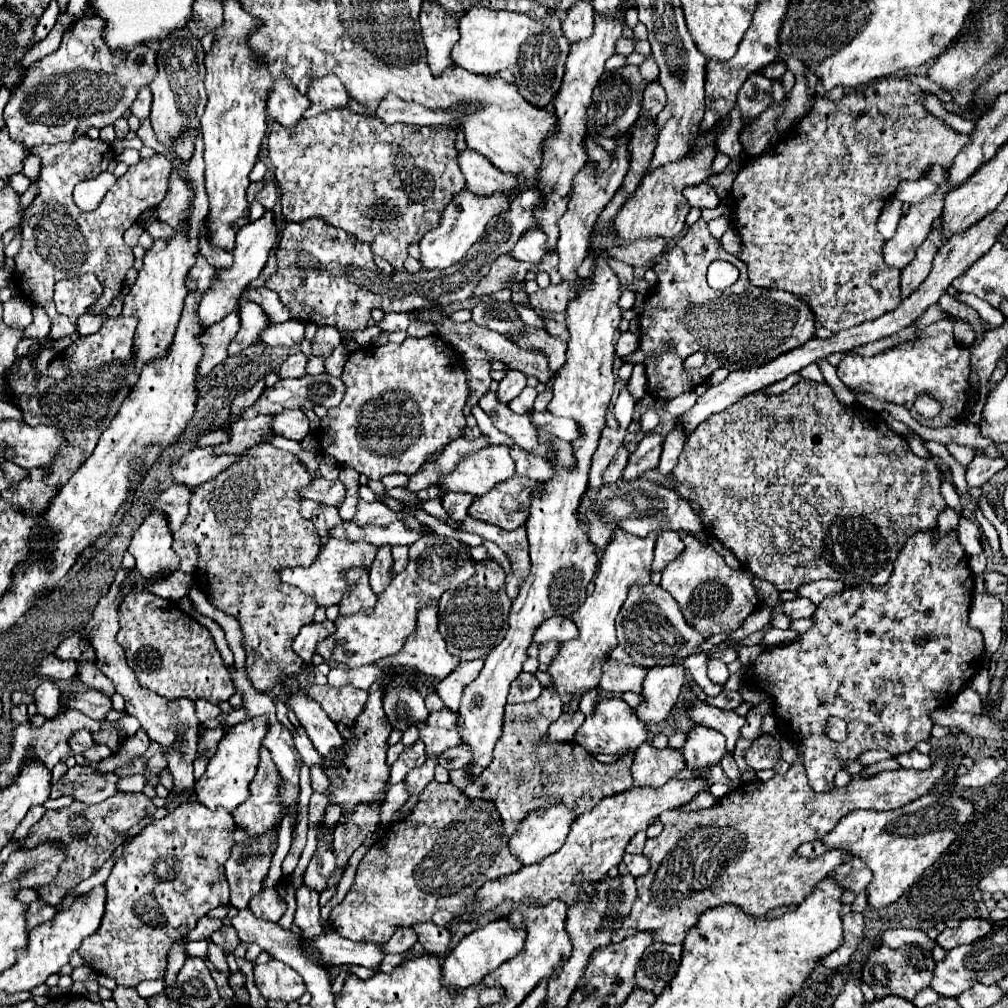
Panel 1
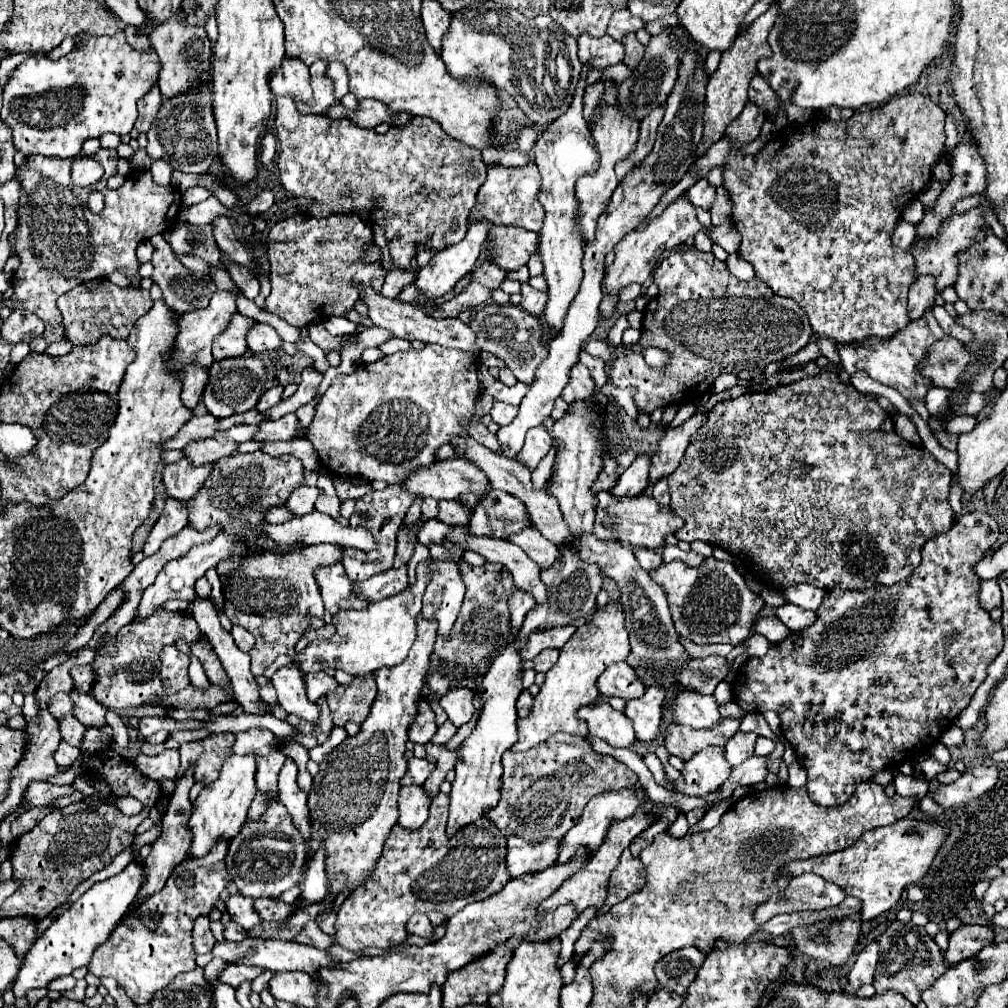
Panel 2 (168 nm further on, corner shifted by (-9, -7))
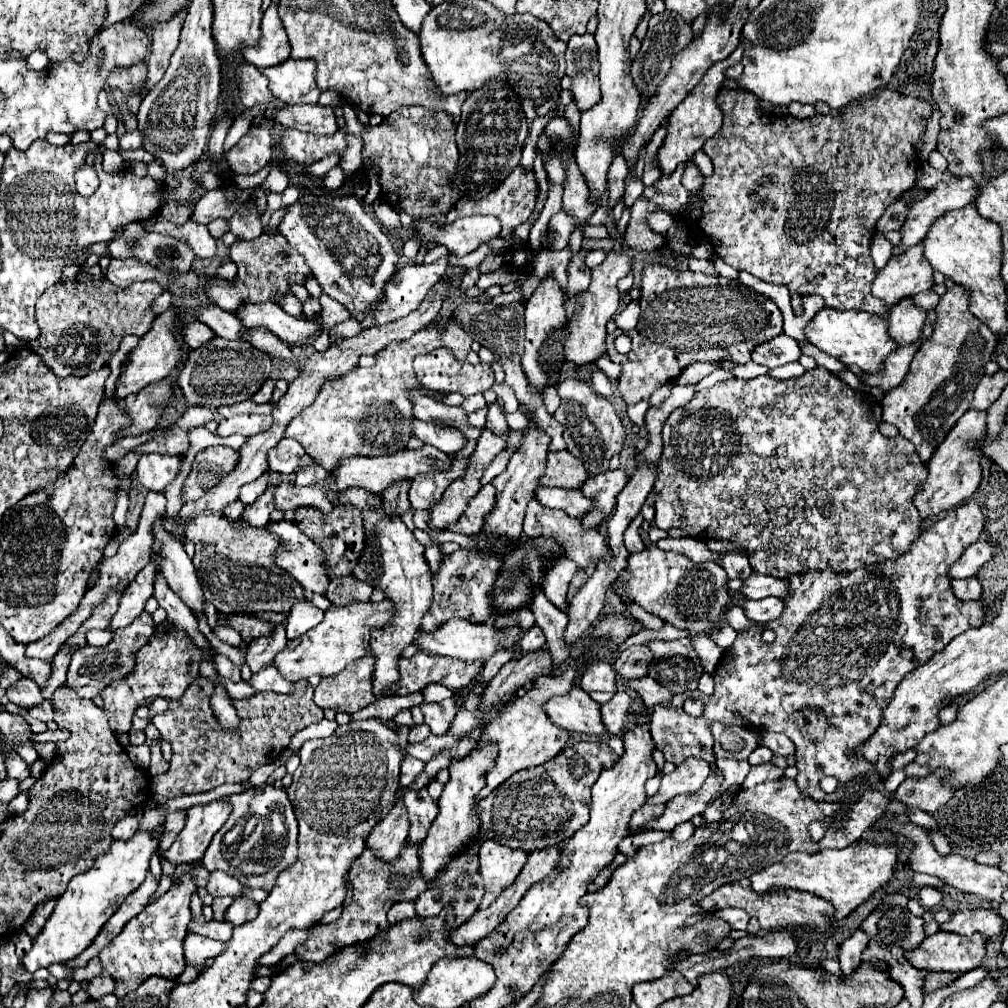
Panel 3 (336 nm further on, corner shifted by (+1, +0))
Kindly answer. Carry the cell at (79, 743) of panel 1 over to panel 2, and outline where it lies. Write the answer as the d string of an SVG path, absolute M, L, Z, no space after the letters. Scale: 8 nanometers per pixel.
M66 715L64 719L60 719L60 731L62 731L62 739L68 745L80 747L82 745L82 737L86 733L86 727L74 715Z

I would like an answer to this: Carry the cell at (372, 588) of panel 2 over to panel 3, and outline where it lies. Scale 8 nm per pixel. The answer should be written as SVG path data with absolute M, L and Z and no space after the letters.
M354 576L344 578L332 578L326 590L326 598L334 606L346 606L352 602L368 602L372 594L372 586L366 582L356 580Z

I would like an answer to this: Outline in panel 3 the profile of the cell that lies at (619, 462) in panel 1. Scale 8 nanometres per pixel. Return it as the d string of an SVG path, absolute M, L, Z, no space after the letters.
M568 450L548 452L546 472L540 480L540 486L558 486L558 488L580 488L588 478L586 466L576 460Z

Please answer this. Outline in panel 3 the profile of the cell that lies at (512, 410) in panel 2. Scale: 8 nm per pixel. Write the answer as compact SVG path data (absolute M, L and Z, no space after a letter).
M494 402L494 404L490 406L490 410L488 410L486 428L490 428L490 432L498 432L498 436L500 436L502 432L508 432L508 430L510 430L510 426L508 426L508 422L506 422L506 418L504 418L504 414L502 414L502 410L498 408L496 402Z

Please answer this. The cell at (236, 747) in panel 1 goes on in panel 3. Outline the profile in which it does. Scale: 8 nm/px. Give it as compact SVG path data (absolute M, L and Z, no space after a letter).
M214 800L208 806L192 806L184 830L176 836L176 842L162 854L170 864L198 864L212 840L212 836L224 826L232 812L232 804Z

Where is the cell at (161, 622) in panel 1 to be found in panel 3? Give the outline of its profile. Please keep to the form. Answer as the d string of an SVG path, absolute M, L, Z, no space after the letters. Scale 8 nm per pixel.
M142 612L130 626L120 628L114 634L114 640L106 648L84 646L84 648L76 650L74 656L72 656L70 668L68 668L66 686L72 688L80 698L94 698L96 694L100 694L104 690L106 684L110 684L112 680L122 680L126 674L132 672L138 648L144 646L146 640L150 640L154 630L156 630L156 624L154 624L152 616L148 612Z

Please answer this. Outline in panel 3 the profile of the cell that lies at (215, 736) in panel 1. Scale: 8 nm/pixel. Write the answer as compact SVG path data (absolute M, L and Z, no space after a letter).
M198 678L190 684L182 698L170 702L166 712L152 718L162 738L168 740L174 750L170 770L152 778L152 792L156 794L156 800L166 802L182 794L208 792L222 784L244 782L256 768L274 762L278 758L278 750L283 752L288 748L298 730L304 730L324 718L324 710L312 700L314 688L306 680L298 682L294 688L296 690L290 694L260 692L243 700L232 698L241 722L234 732L226 732L210 708L214 684L206 678Z

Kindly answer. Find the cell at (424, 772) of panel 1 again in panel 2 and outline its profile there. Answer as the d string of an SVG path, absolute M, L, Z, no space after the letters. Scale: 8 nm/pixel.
M408 785L400 789L400 799L398 799L398 823L406 829L416 829L420 823L428 819L428 809L430 809L430 795L424 791L424 787Z

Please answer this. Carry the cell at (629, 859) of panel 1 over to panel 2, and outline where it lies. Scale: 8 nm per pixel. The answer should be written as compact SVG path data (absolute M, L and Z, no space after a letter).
M624 849L620 863L610 875L610 893L616 893L618 901L624 901L632 891L640 889L640 883L644 883L644 869L640 867L640 859L632 857L630 849Z

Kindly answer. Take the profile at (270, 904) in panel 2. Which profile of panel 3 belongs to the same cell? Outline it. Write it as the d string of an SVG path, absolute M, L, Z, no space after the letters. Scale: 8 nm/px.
M236 898L234 904L226 910L224 920L230 922L232 926L242 926L244 922L250 922L254 916L258 916L258 904L254 900Z

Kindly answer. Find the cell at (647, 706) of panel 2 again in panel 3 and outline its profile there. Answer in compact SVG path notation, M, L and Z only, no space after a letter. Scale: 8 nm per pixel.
M616 692L614 698L606 704L602 704L602 720L606 724L608 734L622 736L624 734L624 720L630 718L630 704L632 698L626 692Z

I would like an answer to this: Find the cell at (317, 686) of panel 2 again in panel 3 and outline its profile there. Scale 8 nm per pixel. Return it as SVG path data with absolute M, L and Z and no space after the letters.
M270 666L270 668L262 668L262 672L252 674L252 678L248 680L248 684L256 690L256 692L282 692L288 694L294 690L294 684L284 680L282 674Z

